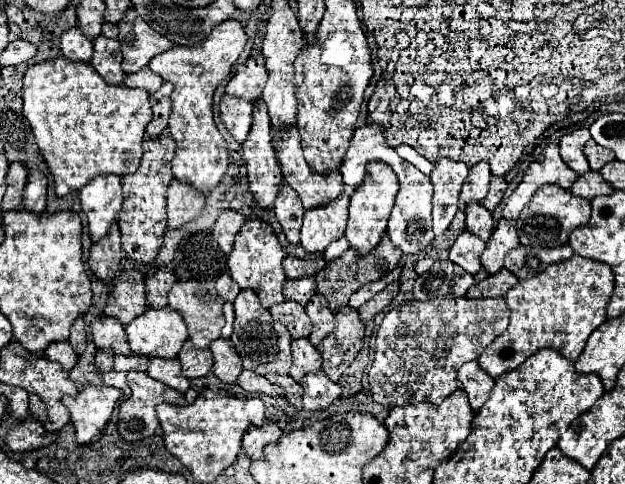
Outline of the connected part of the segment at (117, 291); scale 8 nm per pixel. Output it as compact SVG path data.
M124 269L114 285L108 303L106 317L118 319L124 327L146 311L146 293L144 293L144 275L136 269Z

